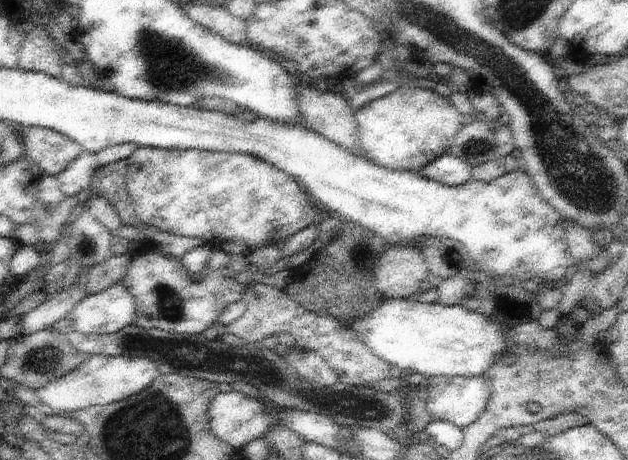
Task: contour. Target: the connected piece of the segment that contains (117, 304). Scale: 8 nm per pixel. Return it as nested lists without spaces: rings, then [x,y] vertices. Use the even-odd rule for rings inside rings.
[[[121,281],[109,289],[89,294],[65,316],[74,331],[83,335],[116,334],[133,325],[136,317],[135,300]]]

